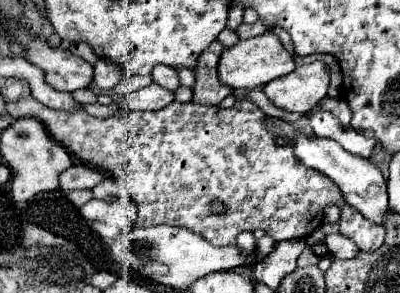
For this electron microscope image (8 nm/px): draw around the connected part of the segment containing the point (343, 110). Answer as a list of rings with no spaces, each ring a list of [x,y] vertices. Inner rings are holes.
[[[326,97],[322,103],[318,103],[316,105],[318,109],[326,109],[326,111],[330,111],[330,113],[334,113],[338,119],[340,119],[340,123],[344,125],[344,127],[350,127],[350,119],[352,119],[352,109],[348,107],[348,103],[346,103],[346,99],[342,97],[338,97],[338,99],[330,99],[330,97]]]

